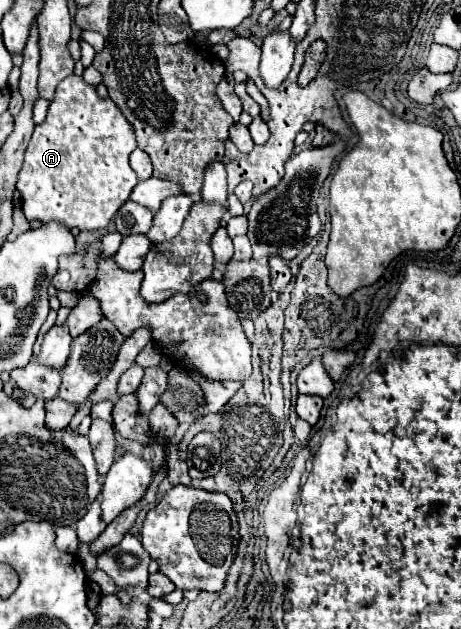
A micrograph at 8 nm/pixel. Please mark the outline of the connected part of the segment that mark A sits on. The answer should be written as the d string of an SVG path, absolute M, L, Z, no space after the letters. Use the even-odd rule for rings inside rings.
M66 77L50 103L46 121L36 125L34 135L28 143L24 165L18 175L16 189L22 193L22 211L28 221L62 221L66 227L76 227L80 231L104 229L116 211L128 201L132 187L136 187L138 177L132 171L128 157L136 149L136 135L132 123L122 115L122 111L112 103L112 99L100 99L96 87L86 85L82 77Z

